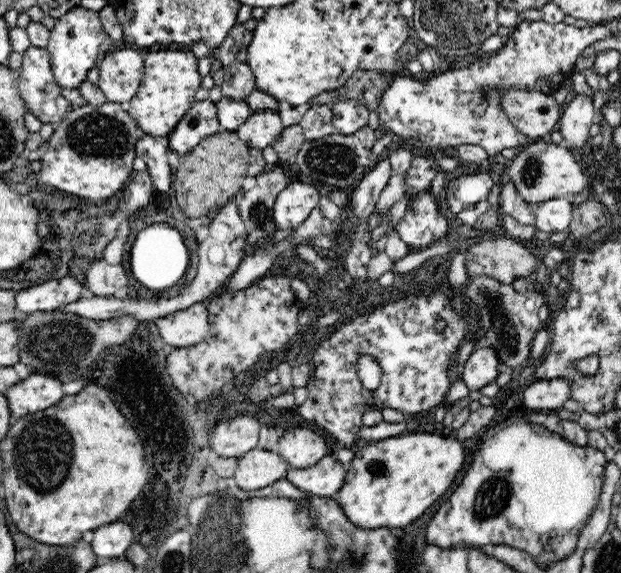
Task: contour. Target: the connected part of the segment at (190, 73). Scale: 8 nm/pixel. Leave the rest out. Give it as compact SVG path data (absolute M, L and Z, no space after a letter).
M147 50L144 52L144 77L136 96L126 105L129 115L137 120L139 128L152 136L167 136L180 122L184 112L196 100L202 76L198 71L198 57L190 50Z

